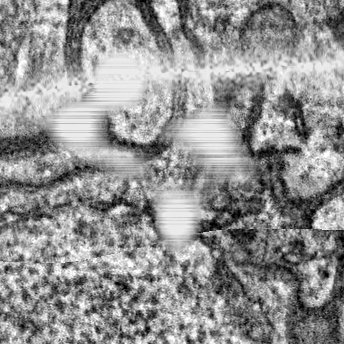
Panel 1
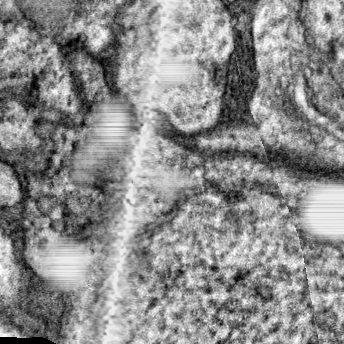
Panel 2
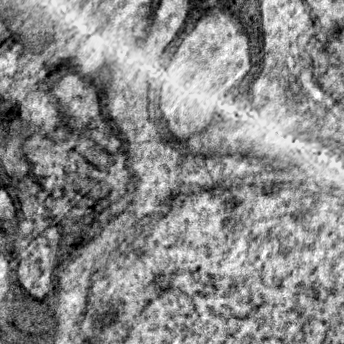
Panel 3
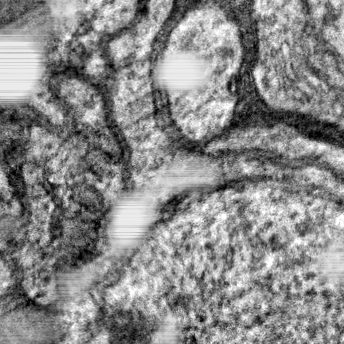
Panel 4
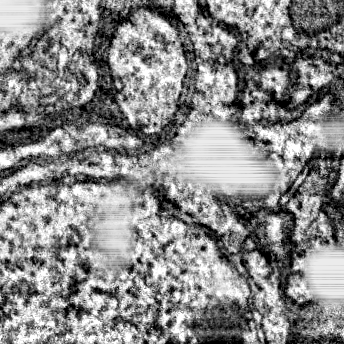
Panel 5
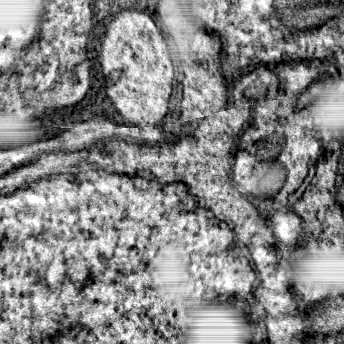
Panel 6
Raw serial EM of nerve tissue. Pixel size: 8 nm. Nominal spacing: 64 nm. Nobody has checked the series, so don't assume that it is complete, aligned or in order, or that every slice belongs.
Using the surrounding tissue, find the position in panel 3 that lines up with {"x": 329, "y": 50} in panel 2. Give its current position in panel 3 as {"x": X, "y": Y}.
{"x": 335, "y": 29}

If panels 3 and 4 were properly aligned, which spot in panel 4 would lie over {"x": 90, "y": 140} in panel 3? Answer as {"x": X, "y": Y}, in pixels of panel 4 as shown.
{"x": 97, "y": 148}

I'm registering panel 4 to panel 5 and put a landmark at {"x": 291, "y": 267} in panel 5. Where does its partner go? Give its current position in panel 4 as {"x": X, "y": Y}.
{"x": 51, "y": 268}

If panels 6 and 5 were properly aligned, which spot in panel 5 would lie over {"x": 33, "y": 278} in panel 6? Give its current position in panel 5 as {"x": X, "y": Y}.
{"x": 23, "y": 287}

